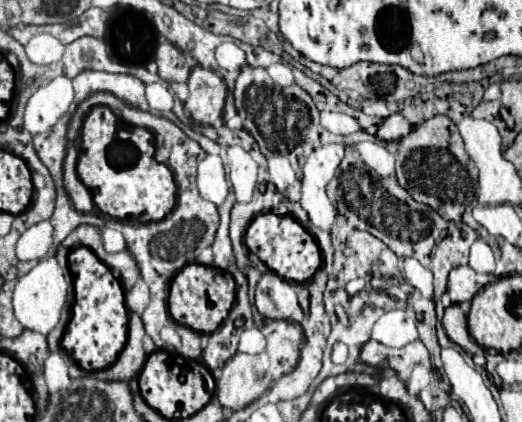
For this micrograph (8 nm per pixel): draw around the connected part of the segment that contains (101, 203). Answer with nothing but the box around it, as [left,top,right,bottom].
[78,106,176,222]

